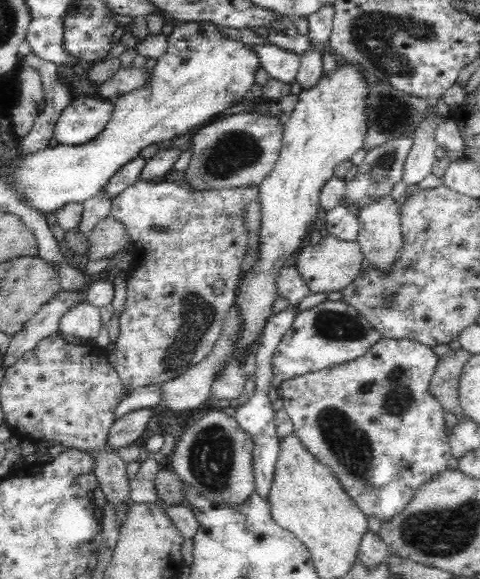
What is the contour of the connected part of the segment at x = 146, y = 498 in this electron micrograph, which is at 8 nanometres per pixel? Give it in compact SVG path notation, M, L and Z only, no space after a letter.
M152 453L144 463L140 463L140 471L138 471L136 479L130 481L130 501L134 505L158 501L154 479L156 479L158 471L162 471L162 467L164 467L162 461Z

